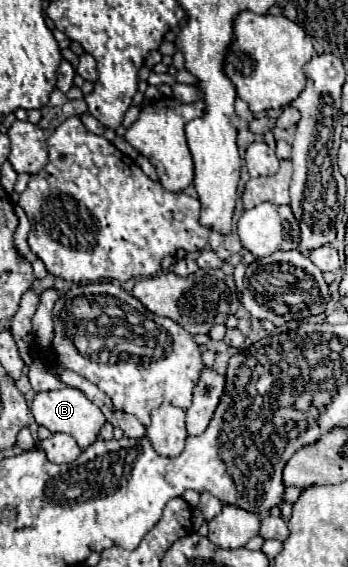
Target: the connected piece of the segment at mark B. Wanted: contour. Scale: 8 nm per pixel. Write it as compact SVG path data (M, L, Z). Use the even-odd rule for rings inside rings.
M63 388L63 390L51 390L51 392L37 392L31 404L31 412L35 416L35 422L49 428L51 432L65 432L77 440L81 448L87 448L97 440L99 428L105 424L103 412L85 398L85 394L77 388Z

